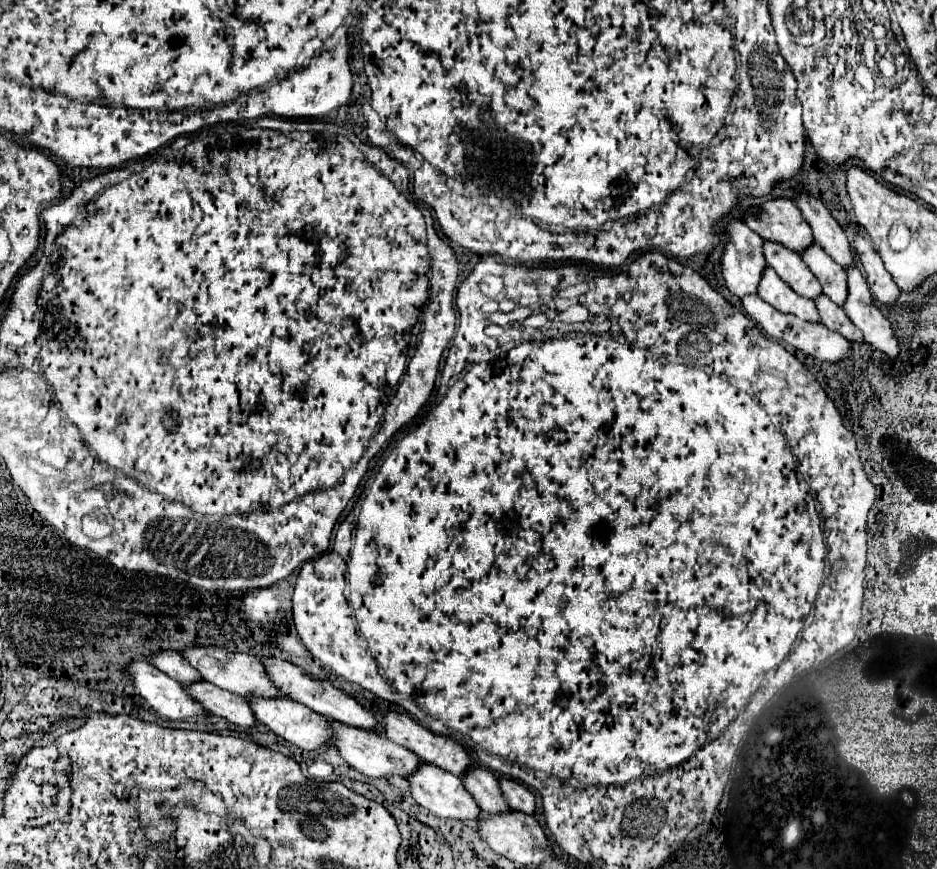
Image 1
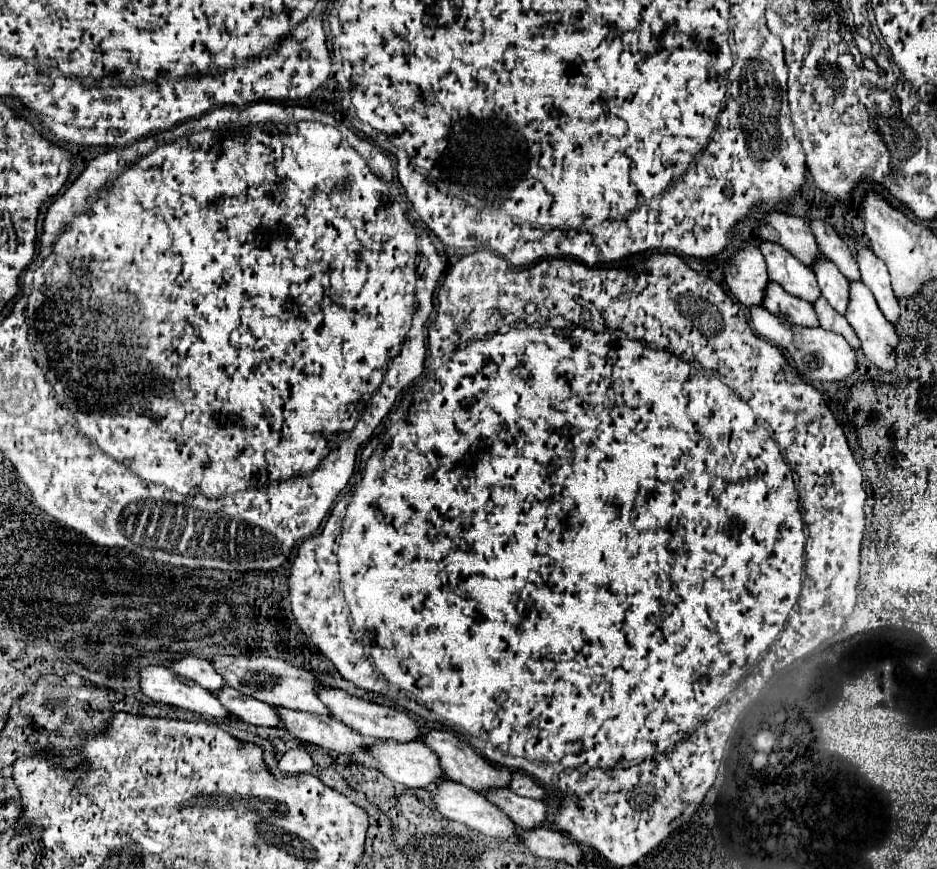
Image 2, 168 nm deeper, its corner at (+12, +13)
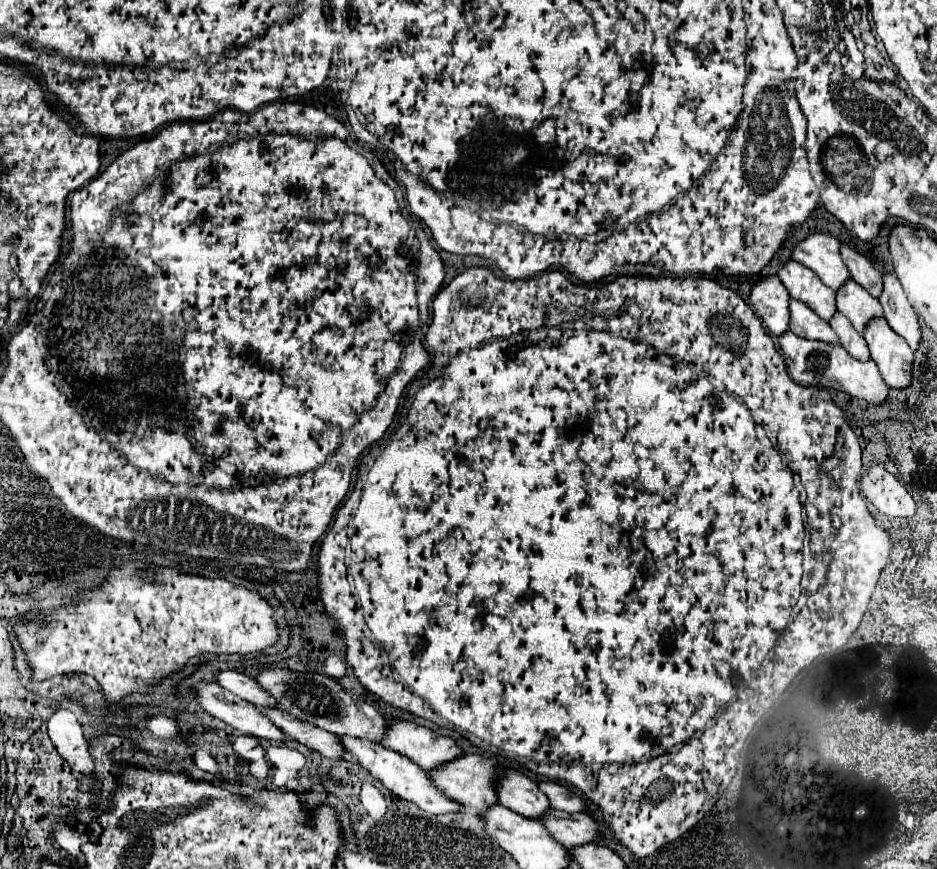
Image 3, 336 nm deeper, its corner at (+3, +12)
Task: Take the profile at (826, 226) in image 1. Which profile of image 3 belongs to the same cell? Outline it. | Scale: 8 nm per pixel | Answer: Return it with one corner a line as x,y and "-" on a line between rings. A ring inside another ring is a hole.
840,244
840,254
842,254
842,260
848,266
852,278
862,288
866,288
872,296
878,298
878,294
882,292
882,274
862,254
858,254
848,244

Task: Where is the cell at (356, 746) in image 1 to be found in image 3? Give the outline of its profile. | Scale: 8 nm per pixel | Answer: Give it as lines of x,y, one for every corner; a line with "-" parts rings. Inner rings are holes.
462,754
456,760
450,760
446,764
436,766
434,770
428,770
426,774
434,782
434,786
438,786
438,790
442,790
442,794
446,798
462,804
464,808
472,808
472,812
474,812
474,808
486,808
486,806
498,803
494,786
492,786
494,766
496,766
496,760
484,758
480,754

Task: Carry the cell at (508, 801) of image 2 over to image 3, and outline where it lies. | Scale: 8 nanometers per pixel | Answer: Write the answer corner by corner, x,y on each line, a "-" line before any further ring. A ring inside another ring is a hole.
550,808
548,814
540,818
540,822
554,836
554,840
558,840
566,848
586,844
586,842
598,842
596,822
584,812
570,814
570,812

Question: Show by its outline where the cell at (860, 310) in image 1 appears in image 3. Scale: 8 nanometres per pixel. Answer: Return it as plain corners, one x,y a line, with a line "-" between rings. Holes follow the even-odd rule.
884,316
872,318
864,328
864,338
872,360
878,364
884,382
890,388
906,388
912,380
914,354
906,340
898,336

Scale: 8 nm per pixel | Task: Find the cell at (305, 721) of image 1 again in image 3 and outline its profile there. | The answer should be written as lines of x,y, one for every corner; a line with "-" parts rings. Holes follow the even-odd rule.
338,736
338,738
340,738
340,744
344,746
344,750
348,754
352,754
362,768
366,768
374,778
378,778
396,796
418,804
428,814
446,814
446,812
460,810
460,804
454,800
448,800
444,794
440,794
436,790
436,786
426,778
426,772
420,766
416,766
414,762
410,762
406,756
402,756
394,750
388,750
380,744
374,744
370,740
362,740
362,738
354,738
354,736

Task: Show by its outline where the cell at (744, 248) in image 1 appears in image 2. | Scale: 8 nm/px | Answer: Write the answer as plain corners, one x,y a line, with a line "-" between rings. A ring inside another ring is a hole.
745,245
745,249
741,249
735,259
725,265
725,281
743,307
761,307
765,285
769,283
761,251
753,245

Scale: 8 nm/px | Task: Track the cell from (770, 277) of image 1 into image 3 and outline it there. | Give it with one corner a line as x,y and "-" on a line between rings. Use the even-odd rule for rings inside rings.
790,298
790,324
788,326
794,334
800,334
802,338
838,344
838,336
834,334
830,324
824,322
822,318
818,318
818,314
814,314
814,310
810,310
810,306
806,306
804,302
798,302
794,298

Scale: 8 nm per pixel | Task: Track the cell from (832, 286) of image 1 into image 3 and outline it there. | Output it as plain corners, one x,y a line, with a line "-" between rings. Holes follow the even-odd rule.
848,280
838,288
836,306
860,334
870,318
882,316
882,304
854,280

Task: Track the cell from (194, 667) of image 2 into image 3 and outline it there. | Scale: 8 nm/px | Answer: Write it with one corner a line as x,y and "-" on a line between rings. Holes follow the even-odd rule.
220,670
220,672
216,672
216,682
224,690
228,690
228,692
232,692
232,694
248,700
248,702
252,702
254,706
276,706
274,698
270,698
270,694
260,690
260,686
256,684
254,678
242,674
242,672

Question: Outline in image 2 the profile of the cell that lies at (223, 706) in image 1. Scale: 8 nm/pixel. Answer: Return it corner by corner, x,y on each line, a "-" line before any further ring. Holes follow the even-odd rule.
223,687
217,697
221,703
241,721
251,725
263,725
263,727
279,727
281,719
277,709
265,705
263,701
257,701
245,693
239,693
233,687

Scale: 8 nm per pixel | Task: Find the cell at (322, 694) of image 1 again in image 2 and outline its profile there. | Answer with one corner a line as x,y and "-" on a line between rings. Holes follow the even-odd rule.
325,687
319,693
319,699
331,709
333,717
337,717
339,721
343,721
347,727
351,727
353,731
361,733
363,737
371,737
371,739
385,739
385,741
397,741
397,743
409,743
409,741
421,741
423,739
423,731
421,727
405,713
405,711
397,711
393,707
385,707
385,705
377,705
377,703
369,703
365,699
357,699
345,691
339,689
331,689

